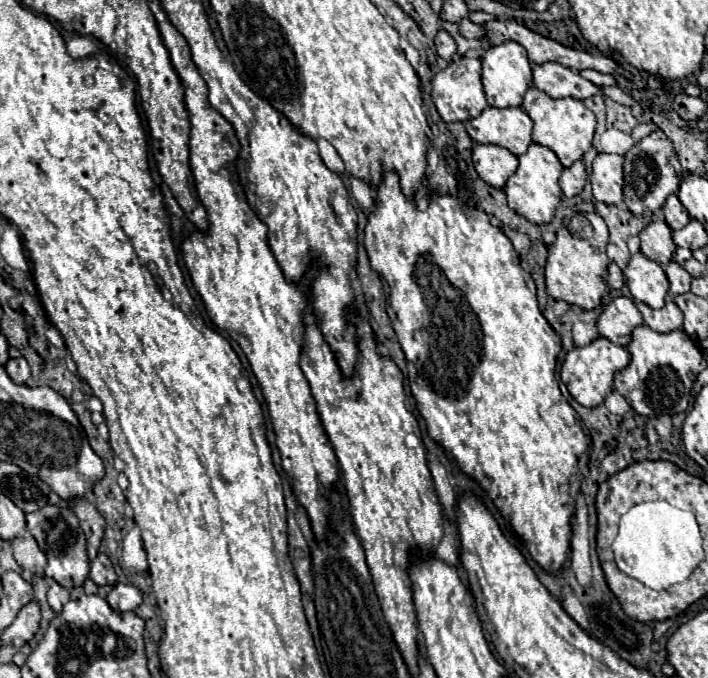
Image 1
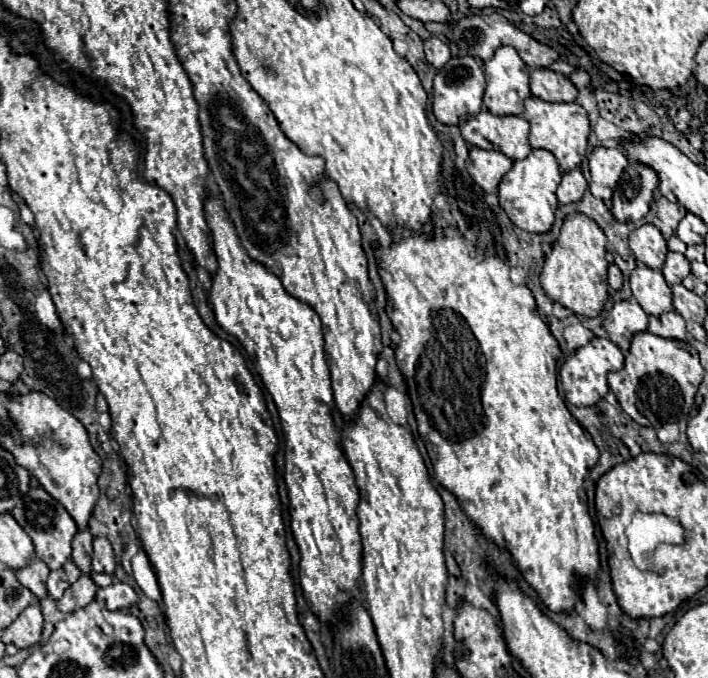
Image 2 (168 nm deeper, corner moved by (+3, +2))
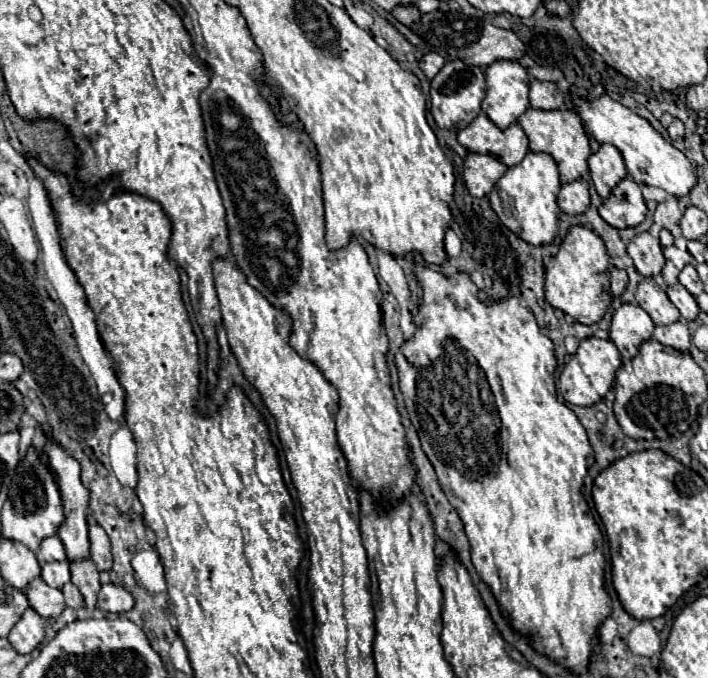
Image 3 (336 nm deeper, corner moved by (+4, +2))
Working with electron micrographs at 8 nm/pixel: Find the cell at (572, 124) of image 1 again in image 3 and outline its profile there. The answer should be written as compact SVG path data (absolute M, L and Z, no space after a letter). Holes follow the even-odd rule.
M528 109L520 119L518 125L524 129L528 141L530 141L530 151L544 151L554 157L558 169L560 169L560 179L562 183L570 183L578 177L582 177L588 171L588 157L590 157L590 143L588 143L588 133L584 129L584 123L580 115L570 109L552 109L552 111L542 111L542 109Z

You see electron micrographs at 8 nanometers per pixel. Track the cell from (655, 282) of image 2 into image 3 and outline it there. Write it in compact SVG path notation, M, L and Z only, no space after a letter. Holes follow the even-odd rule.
M646 277L642 283L638 283L636 301L652 317L654 325L668 325L680 319L680 311L672 305L666 291L658 289L652 277Z

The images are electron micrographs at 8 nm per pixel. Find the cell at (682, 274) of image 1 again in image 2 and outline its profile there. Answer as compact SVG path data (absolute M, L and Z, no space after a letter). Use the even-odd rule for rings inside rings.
M667 253L667 261L663 265L663 277L667 281L667 285L677 285L683 281L683 277L687 277L691 273L691 265L687 261L685 255L681 253Z

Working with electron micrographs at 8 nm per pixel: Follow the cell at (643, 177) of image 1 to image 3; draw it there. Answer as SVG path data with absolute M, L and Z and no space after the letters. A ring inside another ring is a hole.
M630 175L624 177L612 189L610 197L602 203L598 211L600 211L600 217L616 229L640 225L646 217L646 203L644 203L640 185Z

